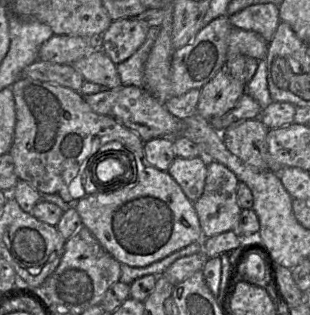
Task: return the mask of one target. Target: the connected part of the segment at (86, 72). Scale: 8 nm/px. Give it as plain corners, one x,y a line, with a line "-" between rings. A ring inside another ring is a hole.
96,50
71,65
86,82
96,83
107,89
122,85
116,65
102,50

